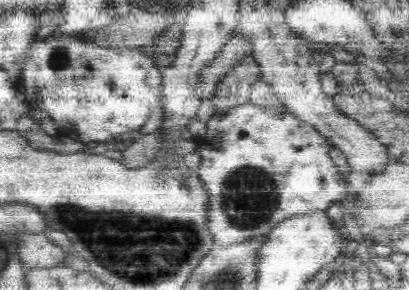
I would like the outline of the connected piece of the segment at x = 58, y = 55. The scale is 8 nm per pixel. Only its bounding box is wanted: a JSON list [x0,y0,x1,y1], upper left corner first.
[20,32,164,142]

